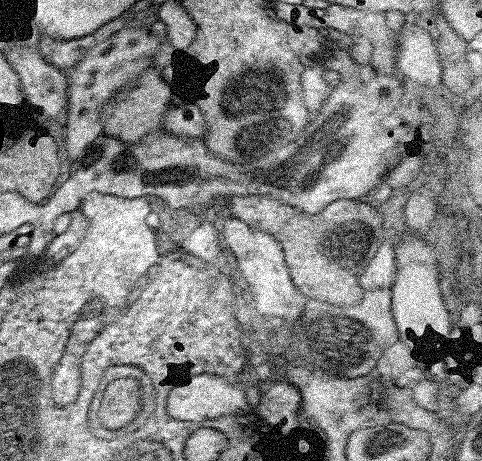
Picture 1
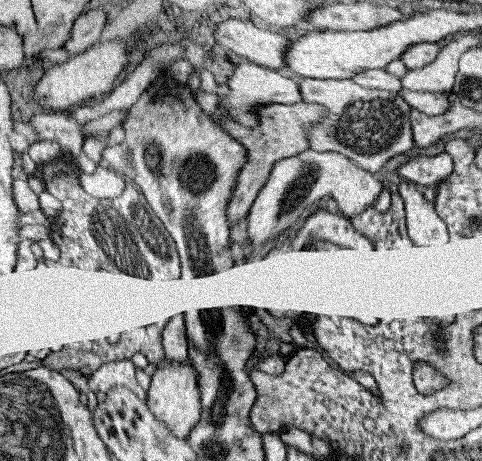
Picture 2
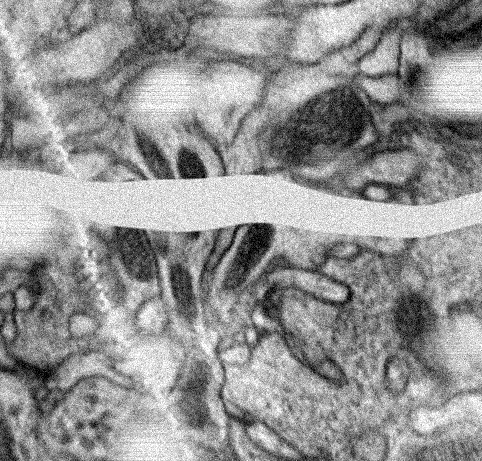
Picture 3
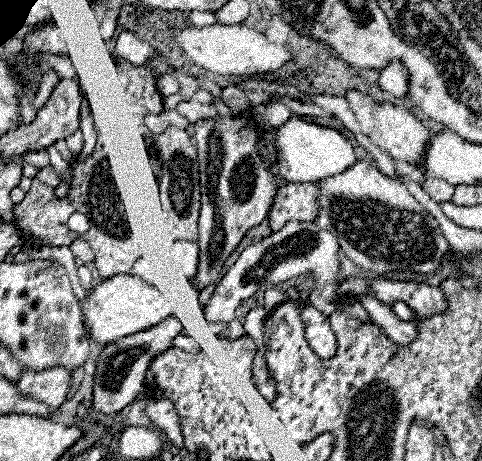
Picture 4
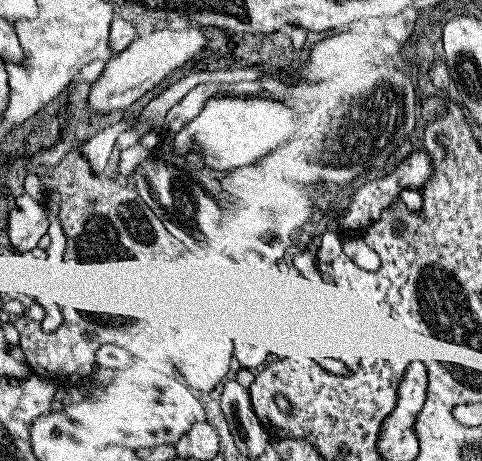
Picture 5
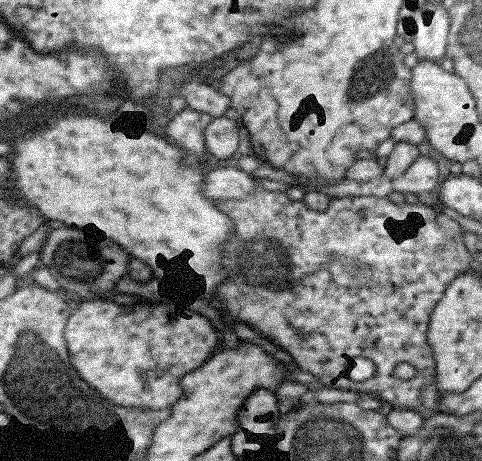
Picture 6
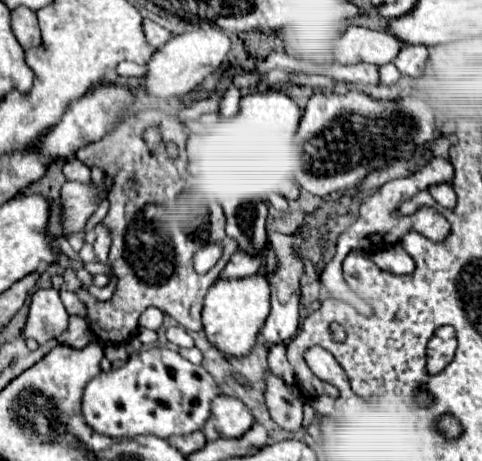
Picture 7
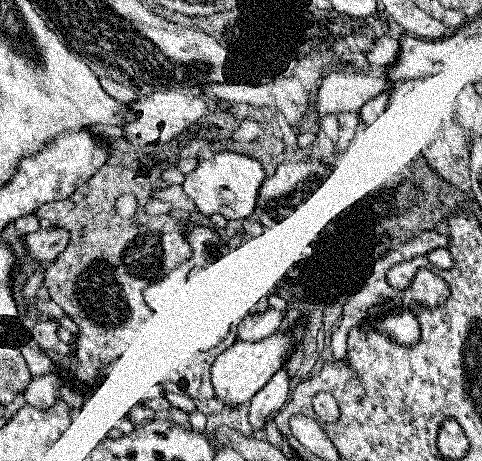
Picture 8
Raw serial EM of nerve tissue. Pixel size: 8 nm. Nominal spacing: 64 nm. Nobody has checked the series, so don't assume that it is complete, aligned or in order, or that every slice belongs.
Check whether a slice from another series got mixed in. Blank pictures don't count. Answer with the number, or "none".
6

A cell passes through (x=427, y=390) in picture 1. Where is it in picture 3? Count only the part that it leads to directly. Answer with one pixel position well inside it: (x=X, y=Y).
(x=368, y=42)

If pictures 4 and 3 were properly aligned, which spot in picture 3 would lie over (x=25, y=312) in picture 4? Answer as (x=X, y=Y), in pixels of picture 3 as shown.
(x=98, y=432)

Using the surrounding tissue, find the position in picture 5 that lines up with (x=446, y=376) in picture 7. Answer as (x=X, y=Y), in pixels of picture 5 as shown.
(x=418, y=418)

